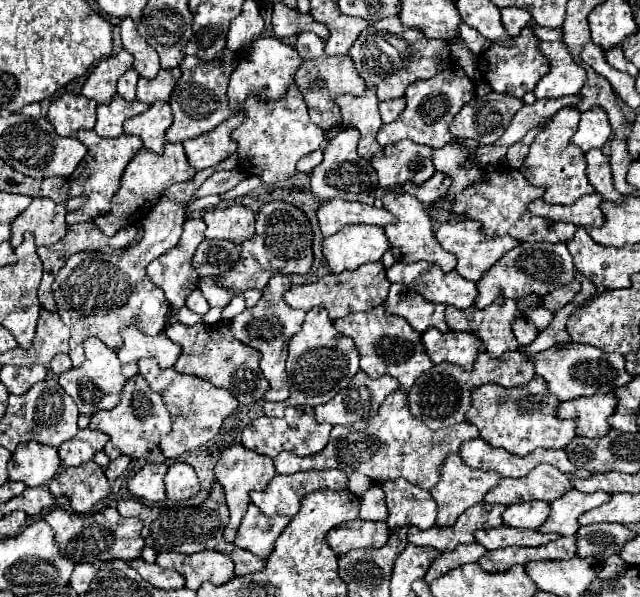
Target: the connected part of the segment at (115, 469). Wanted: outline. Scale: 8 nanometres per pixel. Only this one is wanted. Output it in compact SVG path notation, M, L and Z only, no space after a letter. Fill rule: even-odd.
M120 456L120 458L112 460L105 469L105 475L108 480L116 480L116 478L128 468L128 462L130 462L130 460L128 460L126 456Z

